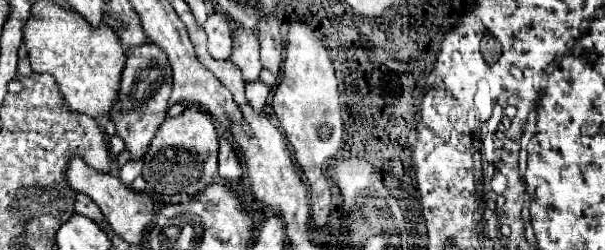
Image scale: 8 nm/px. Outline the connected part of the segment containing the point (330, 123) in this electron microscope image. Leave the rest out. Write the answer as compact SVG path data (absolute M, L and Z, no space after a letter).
M293 22L287 36L287 56L283 62L283 80L271 98L271 108L293 146L295 160L303 168L307 184L311 188L313 222L325 226L331 210L333 182L325 172L325 162L335 158L343 146L343 118L341 108L347 106L347 96L339 96L341 86L335 80L333 64L327 56L323 42L299 22Z

